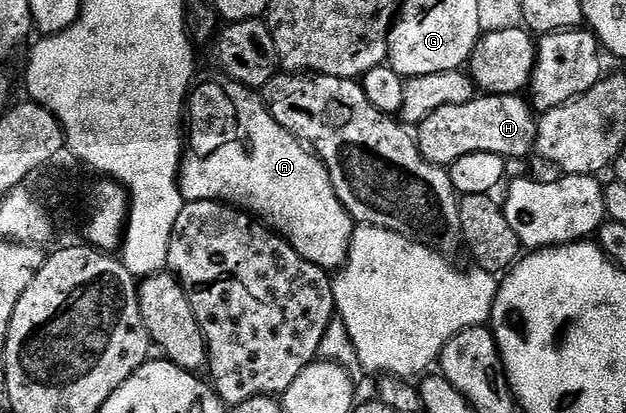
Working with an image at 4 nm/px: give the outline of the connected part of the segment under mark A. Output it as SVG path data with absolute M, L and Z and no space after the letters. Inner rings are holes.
M227 76L219 77L214 79L213 82L202 83L200 87L197 85L189 93L186 103L186 114L188 117L186 122L186 157L180 163L180 191L184 201L223 202L236 207L238 210L243 210L251 214L253 218L263 222L265 226L275 230L280 237L285 238L303 258L310 260L310 264L314 264L318 268L329 272L339 271L346 259L348 259L348 253L352 244L354 219L348 215L348 209L344 207L342 200L338 200L328 169L324 167L324 163L316 157L315 153L305 143L293 136L286 128L282 128L282 124L278 124L278 120L274 120L274 116L268 111L267 106L264 105L263 97L255 89L248 89Z

